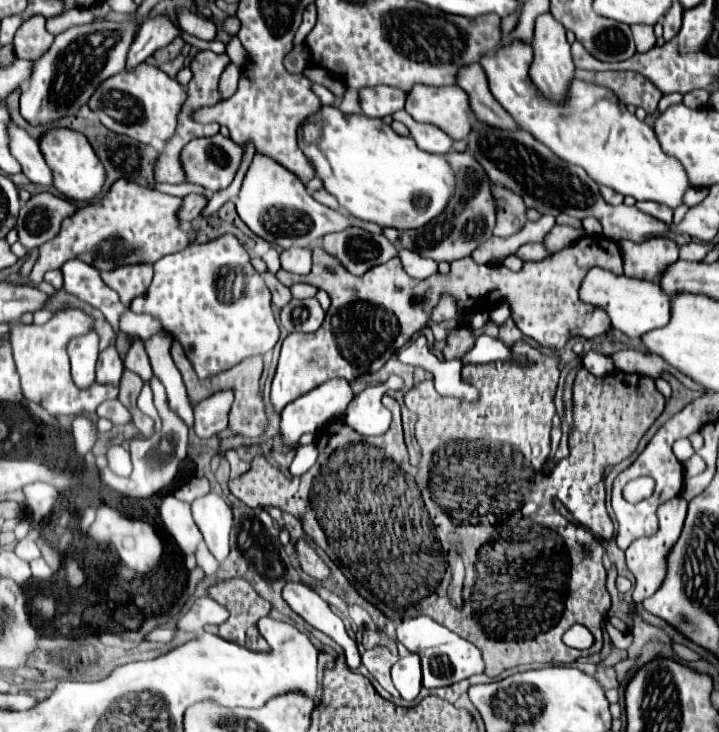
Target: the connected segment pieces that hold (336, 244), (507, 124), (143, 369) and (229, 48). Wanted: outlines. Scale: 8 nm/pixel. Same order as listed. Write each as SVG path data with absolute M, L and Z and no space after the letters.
M347 228L339 234L323 236L323 248L339 258L347 272L359 276L373 266L385 264L399 254L399 246L391 244L385 236L369 234L363 228Z
M479 64L467 66L467 70L459 70L459 82L455 84L459 84L467 92L469 106L481 122L497 126L497 128L509 128L509 130L517 128L513 118L507 116L503 108L499 108L497 100L489 92L485 72Z
M137 340L133 342L133 346L129 348L127 356L125 356L125 368L139 374L143 380L149 380L153 376L153 370L151 370L151 364L149 364L149 356L145 352L145 346L143 346L143 340Z
M234 36L226 45L226 53L232 63L243 69L248 62L248 55L239 38Z

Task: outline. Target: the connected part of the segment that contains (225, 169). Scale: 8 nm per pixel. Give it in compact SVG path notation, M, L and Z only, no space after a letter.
M215 134L209 138L191 140L183 148L181 162L183 162L183 170L187 174L189 184L199 184L209 192L217 192L217 190L227 188L233 182L233 176L241 164L241 156L243 156L243 148L239 144L235 144L231 138Z

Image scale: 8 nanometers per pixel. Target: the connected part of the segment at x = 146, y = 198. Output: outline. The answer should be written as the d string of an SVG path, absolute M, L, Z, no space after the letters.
M125 178L115 180L105 196L93 200L75 216L67 218L59 236L39 246L41 256L29 276L13 272L5 278L5 282L17 286L37 286L47 270L61 268L71 258L79 258L99 271L113 270L115 266L127 266L131 264L131 260L151 260L151 264L155 264L159 258L179 252L195 242L197 232L183 230L177 218L181 202L183 198L143 188Z

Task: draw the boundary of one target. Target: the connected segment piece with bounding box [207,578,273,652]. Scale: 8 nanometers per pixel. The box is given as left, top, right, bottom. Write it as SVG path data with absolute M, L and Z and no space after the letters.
M243 578L217 580L213 586L207 588L207 594L213 600L217 600L219 604L223 604L231 612L231 616L229 616L229 620L225 624L221 624L221 626L207 626L207 632L213 632L213 634L217 634L217 636L221 636L225 640L231 640L231 642L239 644L239 646L243 644L243 648L249 648L249 650L255 650L255 652L267 652L269 650L267 642L263 640L263 636L257 630L257 620L261 616L267 616L273 606L265 598L261 598L247 580L243 580Z

